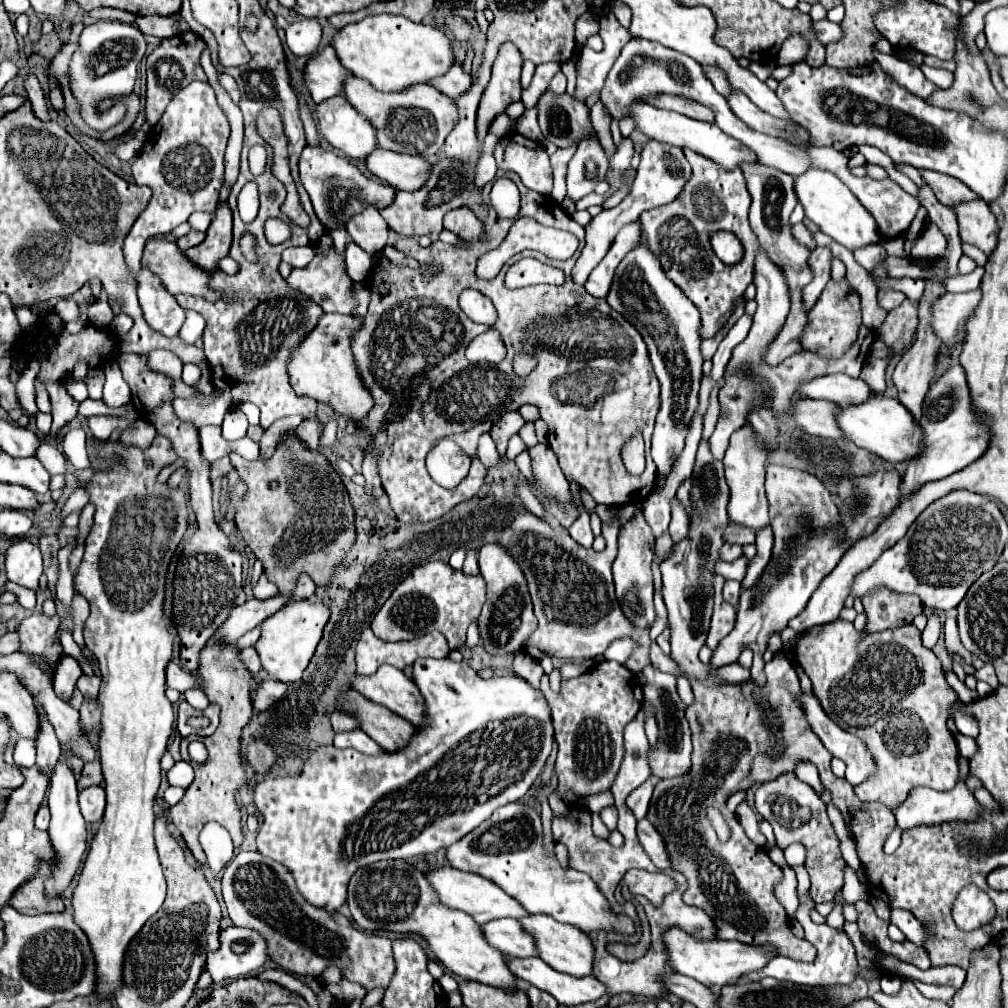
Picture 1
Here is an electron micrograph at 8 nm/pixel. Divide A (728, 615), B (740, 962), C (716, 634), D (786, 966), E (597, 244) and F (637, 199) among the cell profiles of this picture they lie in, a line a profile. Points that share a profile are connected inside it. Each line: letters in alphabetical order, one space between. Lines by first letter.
A C
B
D
E F

